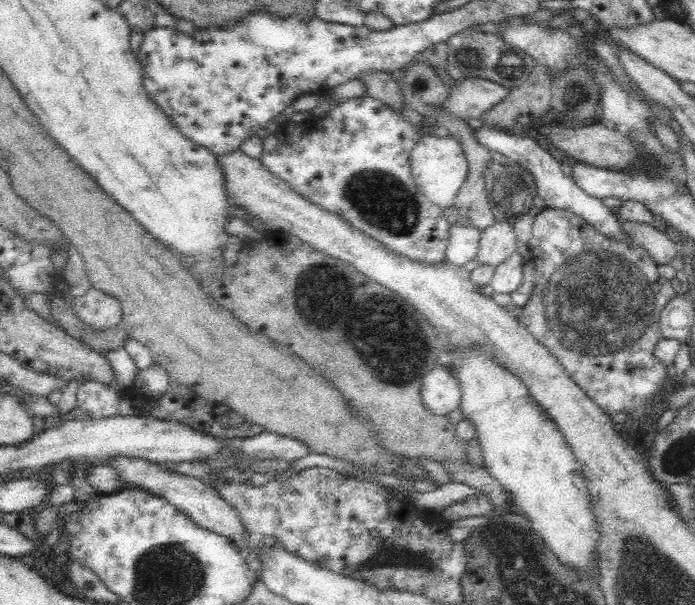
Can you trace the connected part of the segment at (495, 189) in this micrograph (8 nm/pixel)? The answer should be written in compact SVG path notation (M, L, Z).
M492 161L483 170L485 191L496 221L522 216L536 198L536 181L524 166L497 167Z

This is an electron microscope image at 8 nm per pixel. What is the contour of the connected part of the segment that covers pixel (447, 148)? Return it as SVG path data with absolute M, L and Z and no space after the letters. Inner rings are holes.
M424 133L412 150L411 169L420 194L445 209L453 206L453 200L466 180L468 163L462 145L452 135L438 137Z

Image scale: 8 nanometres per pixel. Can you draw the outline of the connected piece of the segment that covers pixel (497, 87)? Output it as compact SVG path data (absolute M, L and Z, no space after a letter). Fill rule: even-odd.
M479 77L455 83L452 87L448 85L449 100L442 102L440 107L466 121L470 118L478 119L483 112L502 102L511 90L502 84Z

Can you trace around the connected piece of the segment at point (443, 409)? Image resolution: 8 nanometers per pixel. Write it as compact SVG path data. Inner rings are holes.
M440 364L424 374L420 394L425 408L438 416L458 409L461 401L457 380L447 366Z

